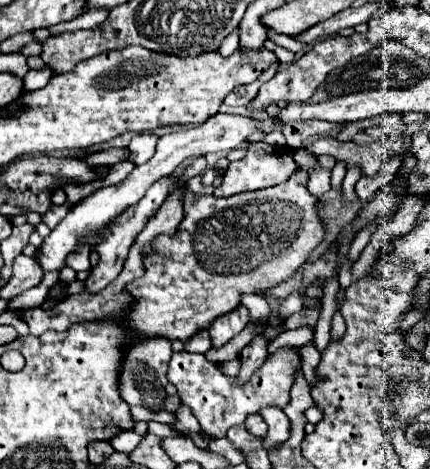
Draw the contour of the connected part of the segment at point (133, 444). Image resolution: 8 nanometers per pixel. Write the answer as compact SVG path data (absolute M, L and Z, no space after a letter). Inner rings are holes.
M129 430L118 433L118 435L110 441L110 445L112 445L116 451L130 453L130 451L134 451L134 449L140 445L140 441L142 441L142 437L140 437L138 433L134 433L134 431Z

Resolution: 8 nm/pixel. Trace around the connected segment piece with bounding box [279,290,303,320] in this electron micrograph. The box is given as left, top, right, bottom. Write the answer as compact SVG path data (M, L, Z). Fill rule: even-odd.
M298 291L292 292L280 306L280 319L285 320L292 314L301 311L303 308L302 299Z

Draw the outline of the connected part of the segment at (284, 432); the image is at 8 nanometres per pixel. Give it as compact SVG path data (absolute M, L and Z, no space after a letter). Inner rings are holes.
M264 407L260 411L260 415L268 423L268 435L264 439L264 447L270 449L270 447L286 441L286 437L290 435L288 433L290 431L290 419L284 415L284 411L278 407Z

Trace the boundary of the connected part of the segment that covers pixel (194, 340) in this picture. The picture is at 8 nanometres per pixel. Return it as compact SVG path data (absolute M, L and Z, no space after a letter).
M208 329L198 331L196 335L192 335L192 337L184 343L184 349L186 349L186 351L192 351L192 353L206 353L210 347L212 347L212 345L210 345Z

